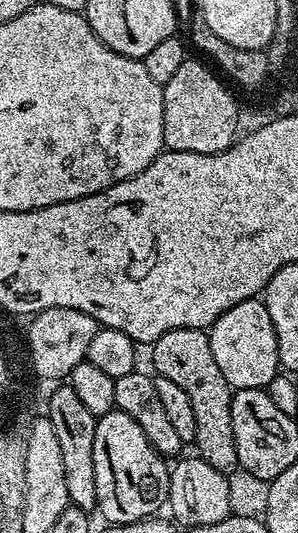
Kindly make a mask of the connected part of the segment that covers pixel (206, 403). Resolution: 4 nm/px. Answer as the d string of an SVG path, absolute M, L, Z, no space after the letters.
M175 329L166 331L157 341L151 342L152 365L159 376L178 383L186 395L190 395L190 404L194 407L194 420L198 426L194 442L195 452L210 467L224 474L231 474L237 468L238 447L234 447L234 423L230 423L230 403L233 388L226 383L226 375L214 360L210 351L210 339L203 329Z

